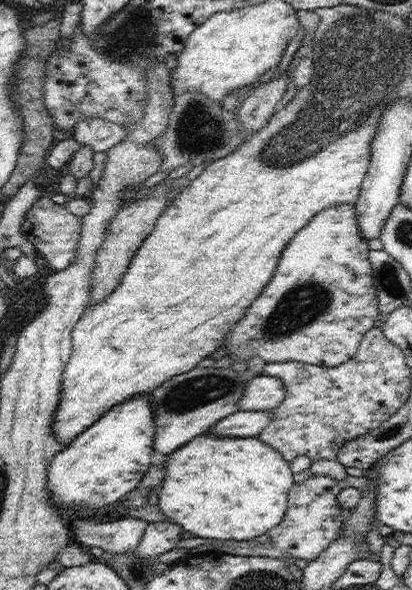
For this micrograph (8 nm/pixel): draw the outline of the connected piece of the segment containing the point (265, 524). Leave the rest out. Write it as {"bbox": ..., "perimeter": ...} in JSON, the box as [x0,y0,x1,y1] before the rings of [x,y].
{"bbox":[158,434,295,541],"perimeter":[[[203,434],[199,438],[193,438],[193,442],[187,442],[181,450],[175,450],[167,464],[165,464],[165,478],[163,478],[163,486],[161,486],[161,492],[159,494],[158,504],[162,513],[171,518],[173,522],[177,522],[179,526],[183,526],[187,532],[193,532],[195,536],[201,536],[201,538],[217,538],[217,540],[247,540],[251,541],[255,536],[259,534],[266,534],[269,530],[272,530],[273,526],[277,527],[283,519],[287,510],[287,501],[289,491],[295,484],[293,481],[293,472],[291,471],[291,465],[286,460],[281,458],[281,453],[277,454],[277,450],[273,450],[269,443],[261,442],[255,438],[217,438],[213,434]]]}

